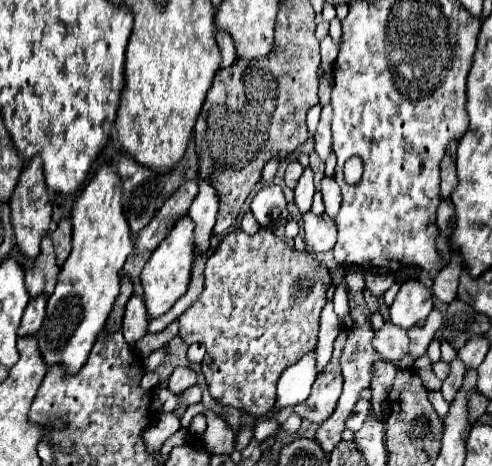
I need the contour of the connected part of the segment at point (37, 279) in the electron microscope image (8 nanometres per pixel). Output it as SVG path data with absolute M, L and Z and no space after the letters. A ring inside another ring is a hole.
M46 232L46 236L42 238L40 248L42 248L40 256L36 258L34 266L26 272L26 290L30 296L38 296L40 292L46 292L50 296L54 292L54 286L60 274L50 232Z

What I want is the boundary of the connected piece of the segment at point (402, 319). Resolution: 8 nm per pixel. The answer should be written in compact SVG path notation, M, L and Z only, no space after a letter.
M406 280L390 306L390 322L408 330L424 320L432 306L432 292L424 284L418 280Z

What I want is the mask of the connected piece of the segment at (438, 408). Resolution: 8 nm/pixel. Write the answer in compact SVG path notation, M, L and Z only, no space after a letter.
M429 391L428 399L441 420L444 420L449 410L449 405L444 400L440 391Z

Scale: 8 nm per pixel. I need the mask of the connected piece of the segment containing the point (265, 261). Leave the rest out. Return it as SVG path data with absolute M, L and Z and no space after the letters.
M234 230L230 234L224 236L224 240L220 242L220 246L216 248L216 252L208 258L206 262L206 282L204 282L204 292L202 296L178 318L180 320L180 338L186 342L186 344L194 344L194 342L200 342L206 346L206 356L202 360L202 372L204 372L204 378L206 378L206 384L208 384L208 390L212 394L212 398L218 402L218 404L224 404L224 406L234 406L238 410L244 410L248 412L250 416L264 416L264 414L270 414L272 408L274 408L274 400L276 400L276 382L280 378L280 374L284 372L284 368L296 364L306 352L310 352L316 342L318 342L318 328L320 328L320 312L324 308L324 302L326 302L326 290L328 286L332 284L330 276L328 276L328 270L326 266L318 264L308 252L298 252L294 250L292 246L288 246L286 242L282 242L272 230L260 230L258 234L254 236L248 236L246 232L242 230Z

